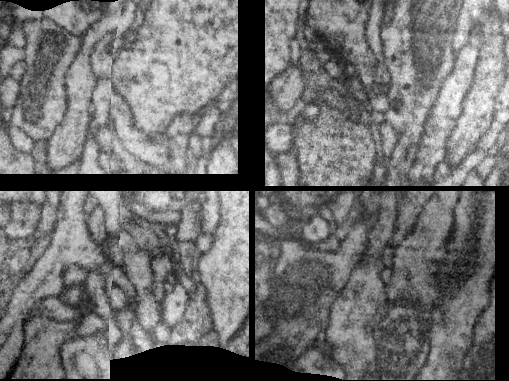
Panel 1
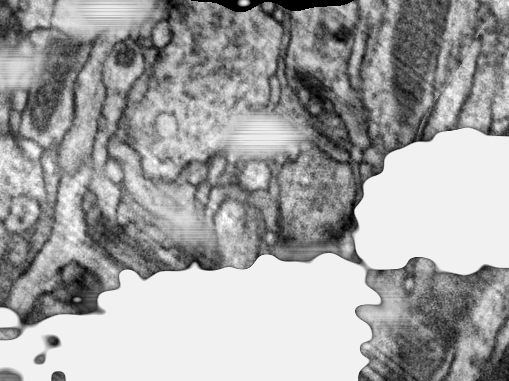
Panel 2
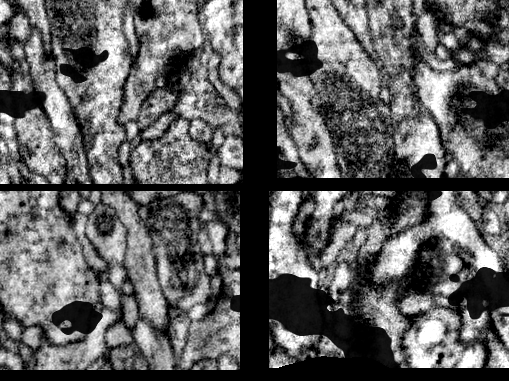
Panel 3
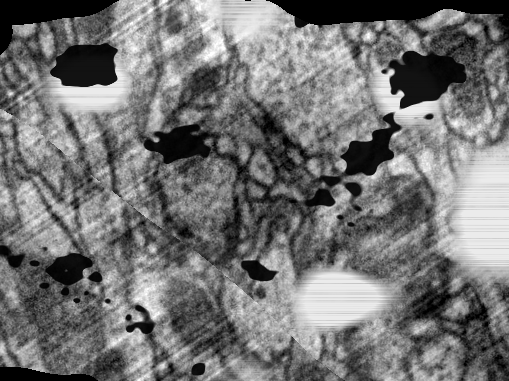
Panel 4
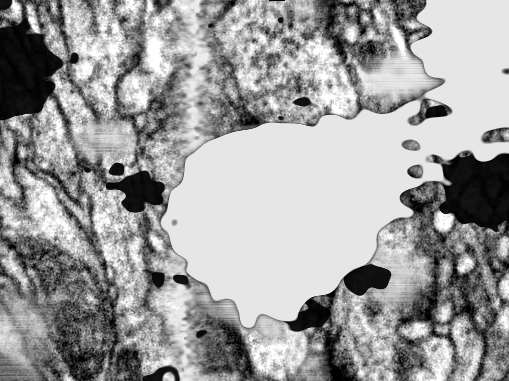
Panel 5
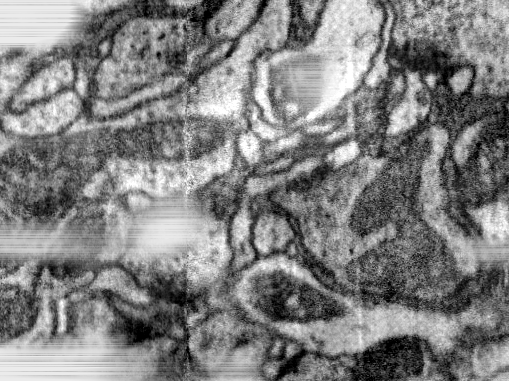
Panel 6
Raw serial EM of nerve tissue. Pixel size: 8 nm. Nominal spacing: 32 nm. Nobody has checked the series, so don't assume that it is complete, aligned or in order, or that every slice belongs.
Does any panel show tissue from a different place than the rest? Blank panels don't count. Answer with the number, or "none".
6

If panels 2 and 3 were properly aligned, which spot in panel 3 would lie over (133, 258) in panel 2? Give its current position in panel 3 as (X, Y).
(380, 231)

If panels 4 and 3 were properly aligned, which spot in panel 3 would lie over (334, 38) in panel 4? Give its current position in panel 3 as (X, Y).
(50, 208)

